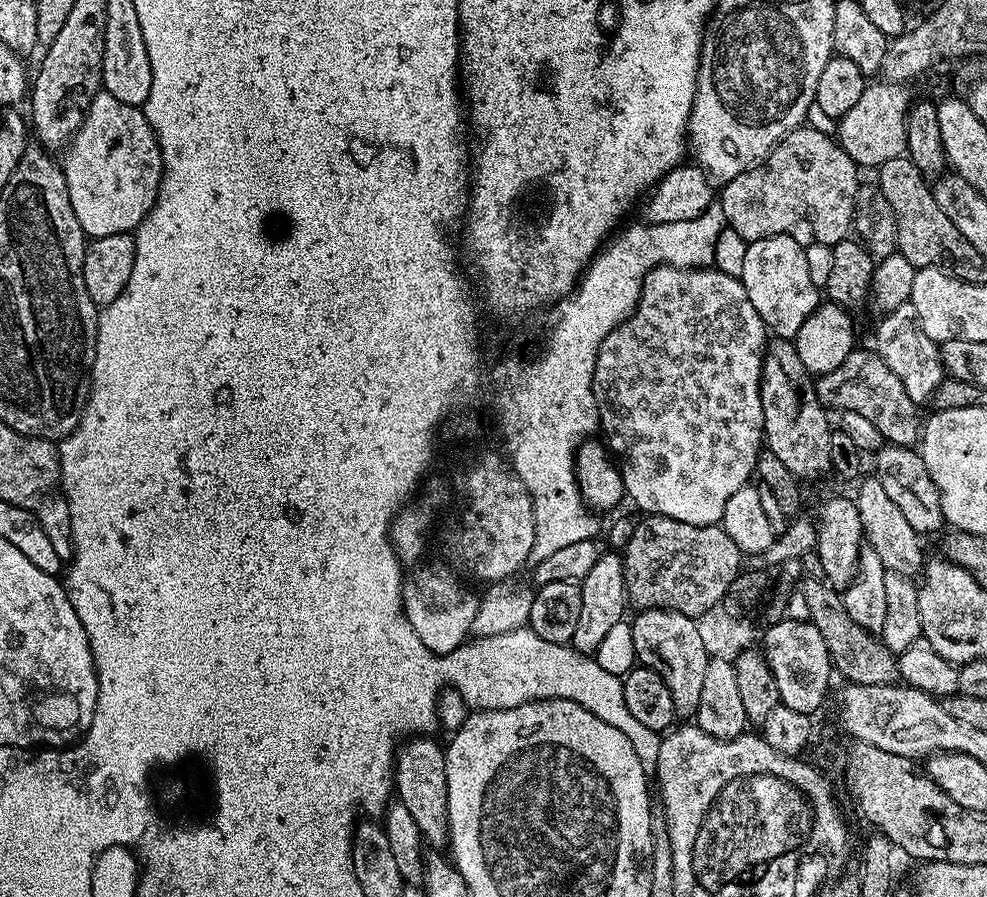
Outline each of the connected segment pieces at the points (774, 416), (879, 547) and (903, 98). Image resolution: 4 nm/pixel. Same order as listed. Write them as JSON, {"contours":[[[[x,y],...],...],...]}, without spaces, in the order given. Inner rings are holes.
{"contours":[[[[772,338],[764,349],[764,365],[760,379],[764,442],[766,448],[801,481],[812,480],[831,469],[828,416],[825,405],[816,395],[814,376],[798,358],[793,341]]],[[[868,475],[859,481],[858,494],[854,499],[859,510],[859,518],[867,545],[877,551],[885,571],[902,574],[903,576],[917,577],[926,562],[926,555],[922,552],[921,535],[914,530],[910,522],[903,517],[902,510],[888,497],[882,484],[878,482],[875,475]]],[[[885,80],[872,83],[865,85],[857,105],[840,118],[836,126],[836,139],[859,167],[875,169],[888,162],[890,158],[905,155],[906,118],[912,97],[910,98],[910,88],[905,83]]]]}

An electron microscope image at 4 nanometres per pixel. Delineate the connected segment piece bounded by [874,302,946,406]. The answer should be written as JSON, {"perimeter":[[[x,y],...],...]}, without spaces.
{"perimeter":[[[911,302],[898,306],[892,312],[883,313],[879,319],[874,351],[882,358],[882,362],[886,362],[886,366],[890,366],[890,370],[894,370],[894,375],[902,381],[906,394],[910,394],[917,406],[924,406],[926,402],[928,404],[946,379],[944,363],[940,357],[940,344],[926,338]]]}

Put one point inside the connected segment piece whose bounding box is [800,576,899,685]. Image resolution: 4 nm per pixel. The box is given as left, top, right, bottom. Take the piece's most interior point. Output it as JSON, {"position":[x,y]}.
{"position":[857,654]}

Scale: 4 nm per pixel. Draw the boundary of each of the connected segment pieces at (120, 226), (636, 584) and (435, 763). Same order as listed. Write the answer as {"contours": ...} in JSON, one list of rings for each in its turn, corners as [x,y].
{"contours":[[[[103,90],[97,92],[82,126],[66,149],[66,155],[68,157],[62,160],[66,190],[70,194],[70,206],[74,206],[74,218],[78,218],[78,226],[82,226],[85,237],[135,233],[136,227],[156,205],[156,192],[160,189],[164,173],[160,143],[144,117],[143,107],[135,108],[126,102],[118,102],[114,94]]],[[[651,514],[640,519],[635,521],[633,534],[622,548],[628,604],[634,606],[633,609],[665,608],[695,618],[725,599],[727,588],[737,583],[742,554],[724,527],[720,524],[690,526],[690,522]]],[[[420,734],[399,745],[394,769],[394,792],[410,810],[423,836],[423,843],[440,850],[448,839],[448,787],[446,786],[446,758],[444,748],[436,740]]]]}

